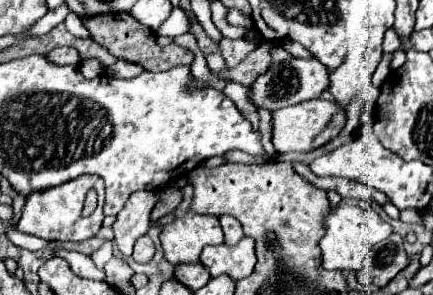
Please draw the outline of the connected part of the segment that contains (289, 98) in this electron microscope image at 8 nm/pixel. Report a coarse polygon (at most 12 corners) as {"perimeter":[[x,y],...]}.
{"perimeter":[[318,59],[272,63],[250,85],[256,107],[276,111],[328,89]]}

